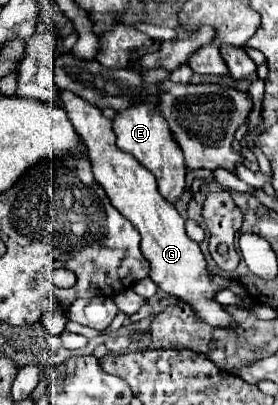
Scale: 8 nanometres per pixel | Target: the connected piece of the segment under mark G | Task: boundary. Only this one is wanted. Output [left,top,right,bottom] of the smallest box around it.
[62,91,232,327]

